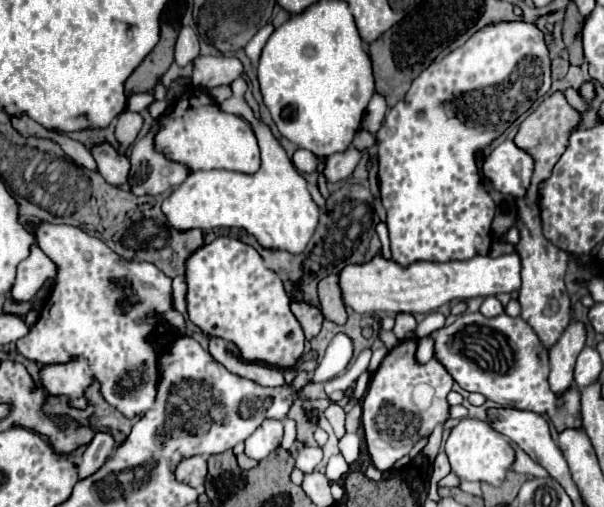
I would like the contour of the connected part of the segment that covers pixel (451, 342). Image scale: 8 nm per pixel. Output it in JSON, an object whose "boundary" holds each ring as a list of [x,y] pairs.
{"boundary":[[[462,313],[452,325],[444,325],[442,329],[432,331],[430,337],[434,339],[434,359],[438,359],[446,367],[446,371],[462,389],[470,393],[482,393],[486,399],[498,405],[518,403],[518,409],[546,415],[552,419],[558,431],[566,427],[580,427],[580,393],[572,387],[572,423],[568,423],[570,409],[550,391],[548,385],[548,351],[522,317],[510,317],[502,313],[498,317],[488,319],[482,313]]]}

